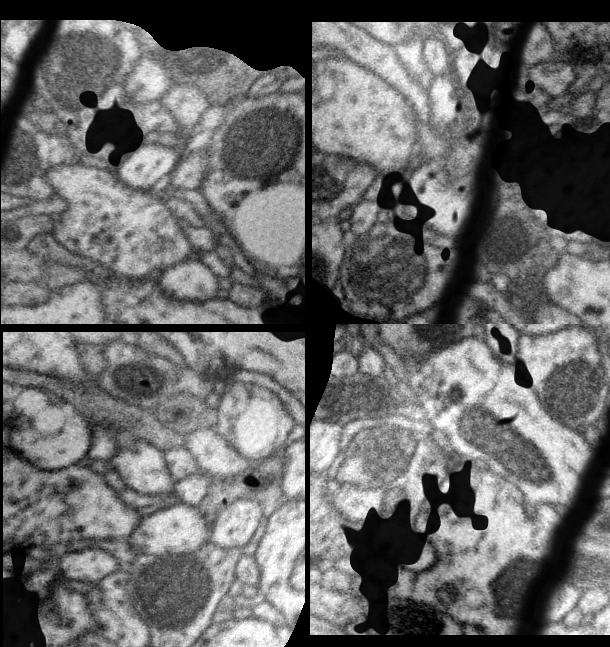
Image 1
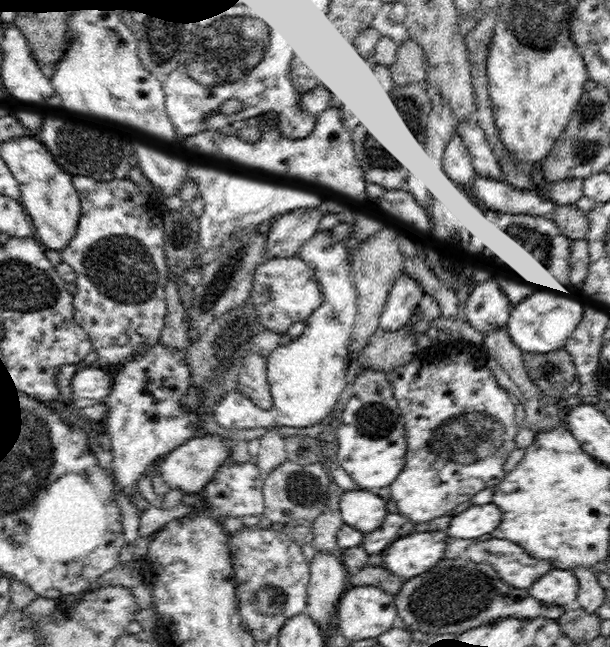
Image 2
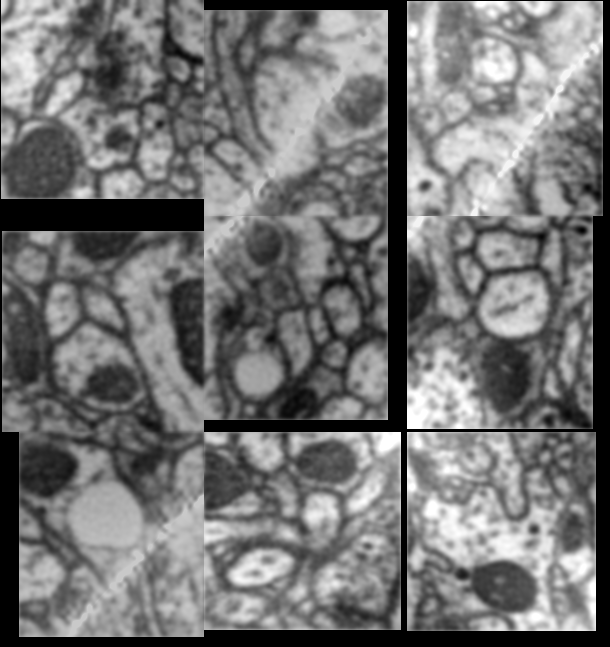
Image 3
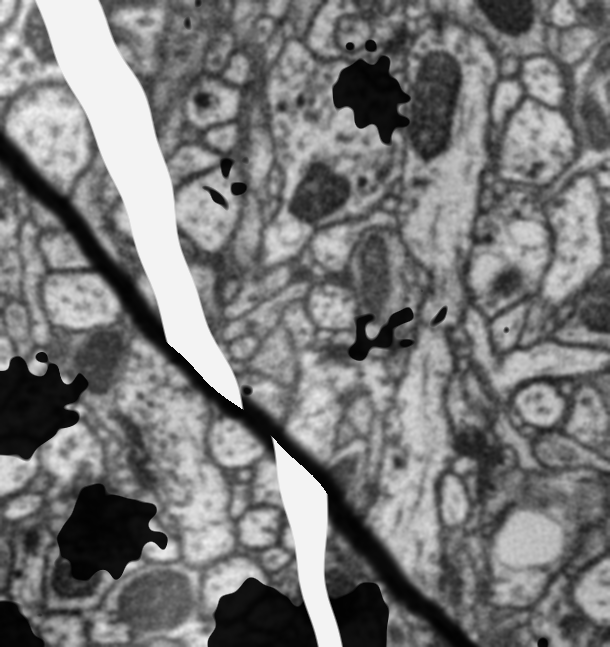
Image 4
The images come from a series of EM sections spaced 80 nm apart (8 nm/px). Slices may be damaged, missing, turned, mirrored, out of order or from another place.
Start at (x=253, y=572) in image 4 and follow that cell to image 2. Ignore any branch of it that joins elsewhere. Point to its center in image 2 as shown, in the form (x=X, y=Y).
(x=417, y=551)

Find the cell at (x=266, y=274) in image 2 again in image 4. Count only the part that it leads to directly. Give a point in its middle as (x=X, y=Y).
(x=334, y=308)

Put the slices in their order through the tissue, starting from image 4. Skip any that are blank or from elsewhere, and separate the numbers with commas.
4, 3, 1, 2

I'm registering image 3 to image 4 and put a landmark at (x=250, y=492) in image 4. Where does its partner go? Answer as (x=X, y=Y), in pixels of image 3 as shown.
(x=351, y=271)

